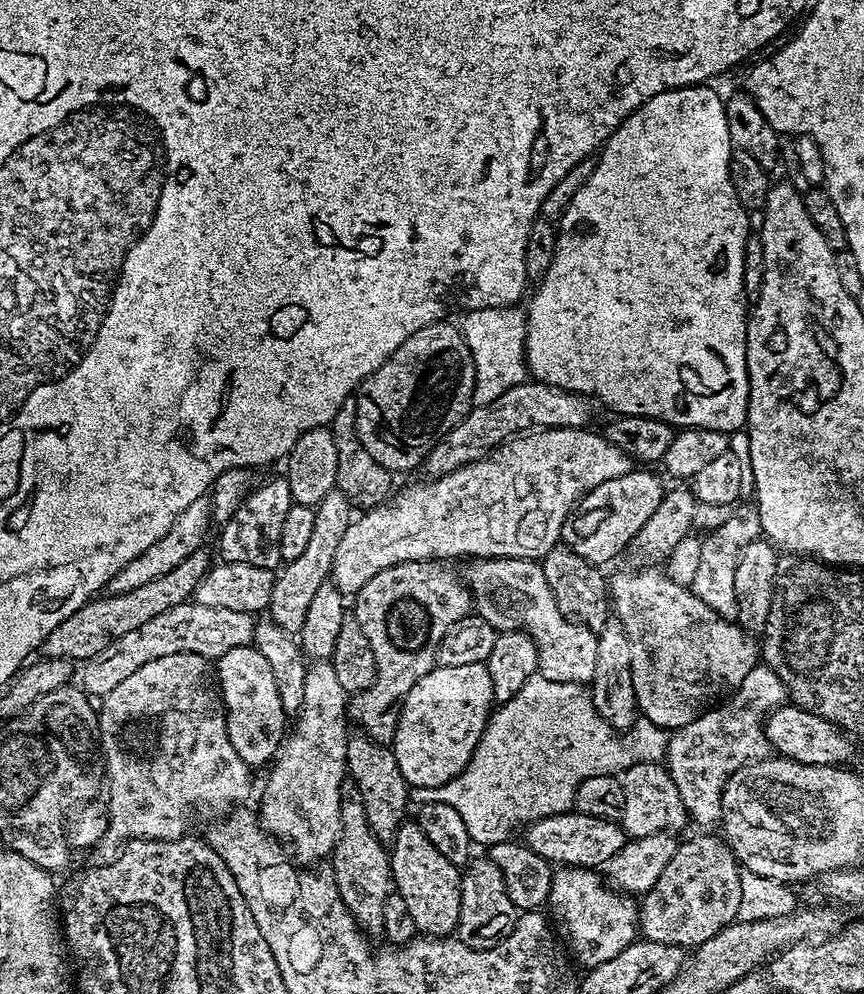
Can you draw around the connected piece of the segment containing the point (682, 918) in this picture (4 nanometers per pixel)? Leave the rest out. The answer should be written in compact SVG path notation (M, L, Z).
M719 835L692 836L677 847L674 858L670 858L666 870L662 870L658 882L649 892L643 893L639 901L640 926L643 939L678 946L685 950L695 950L702 942L714 938L727 924L737 919L738 906L741 901L742 865L732 853L732 848Z

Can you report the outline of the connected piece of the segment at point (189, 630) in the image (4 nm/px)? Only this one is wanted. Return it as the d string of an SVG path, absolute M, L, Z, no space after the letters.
M195 602L179 604L174 610L166 610L166 614L158 614L158 618L150 618L138 630L130 630L130 634L122 634L106 650L94 654L83 661L84 681L82 687L89 697L102 698L134 674L134 670L146 666L146 662L154 662L154 658L162 658L166 654L182 654L193 652L199 656L219 658L230 650L247 648L252 644L256 620L253 613L242 610L218 610L214 606L202 606Z

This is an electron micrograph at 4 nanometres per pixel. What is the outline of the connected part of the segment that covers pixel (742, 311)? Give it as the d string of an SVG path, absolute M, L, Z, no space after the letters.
M692 84L688 88L668 88L662 94L654 94L638 110L634 110L623 120L612 132L612 135L604 141L596 156L594 174L586 178L582 190L574 194L570 206L565 210L558 221L556 234L556 249L554 250L553 262L546 270L542 279L535 285L536 293L531 296L526 304L526 315L528 317L528 329L526 330L526 346L524 347L524 358L528 362L528 371L533 381L549 384L555 388L561 388L563 392L579 392L581 396L590 396L593 401L605 404L613 408L613 413L622 416L649 416L655 420L665 420L666 423L679 426L680 428L709 428L719 432L735 433L735 428L743 429L748 419L748 367L746 366L746 338L748 337L748 315L749 305L746 303L744 294L744 283L742 282L742 266L744 265L744 247L750 235L748 220L750 213L738 202L738 194L734 194L734 182L730 182L730 154L733 150L730 130L726 130L726 110L724 109L725 97L719 96L714 89L704 84Z

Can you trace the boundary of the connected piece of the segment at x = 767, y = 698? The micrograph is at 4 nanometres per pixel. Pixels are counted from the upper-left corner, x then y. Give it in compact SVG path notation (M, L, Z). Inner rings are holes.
M760 662L742 678L742 686L738 686L731 696L723 702L711 707L685 728L671 733L666 753L666 767L670 778L674 778L674 786L678 786L678 794L682 794L684 810L693 821L700 824L712 824L721 819L720 803L726 782L738 771L745 768L753 760L763 760L769 755L770 745L764 732L764 722L775 708L779 708L789 699L782 678L774 674L767 664Z

